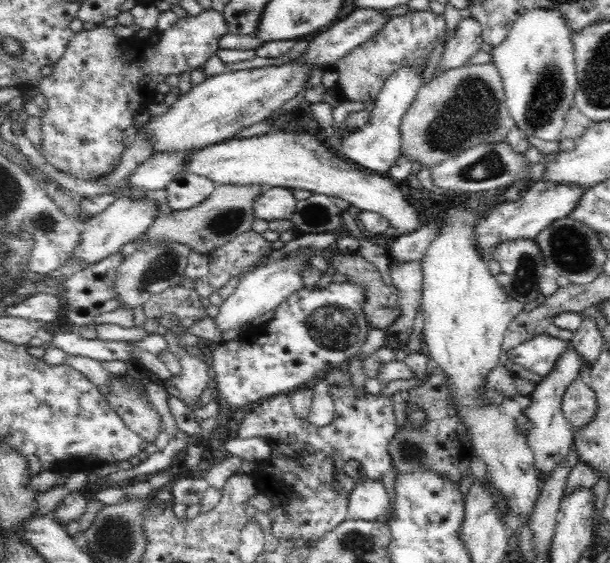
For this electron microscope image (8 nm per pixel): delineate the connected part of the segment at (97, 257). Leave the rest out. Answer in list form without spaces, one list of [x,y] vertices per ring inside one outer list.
[[[118,198],[114,200],[104,212],[94,215],[87,220],[80,232],[80,242],[78,246],[74,246],[74,254],[70,256],[72,261],[84,262],[88,266],[100,262],[107,256],[120,252],[120,248],[128,242],[134,242],[136,238],[140,238],[140,234],[144,234],[156,217],[160,214],[159,207],[154,200],[141,200],[141,198]]]

